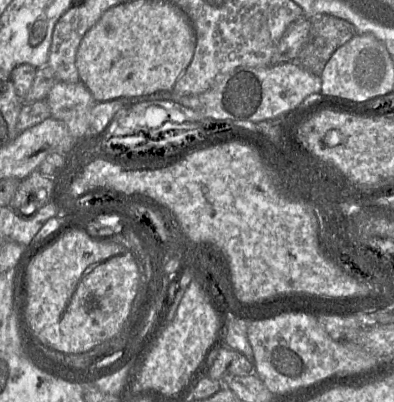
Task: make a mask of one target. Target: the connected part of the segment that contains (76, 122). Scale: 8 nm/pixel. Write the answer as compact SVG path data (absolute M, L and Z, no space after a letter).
M58 81L45 101L51 111L50 118L66 124L74 139L90 133L90 112L96 101L83 83Z

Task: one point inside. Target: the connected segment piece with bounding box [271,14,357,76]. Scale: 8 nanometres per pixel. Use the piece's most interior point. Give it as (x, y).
(309, 42)

